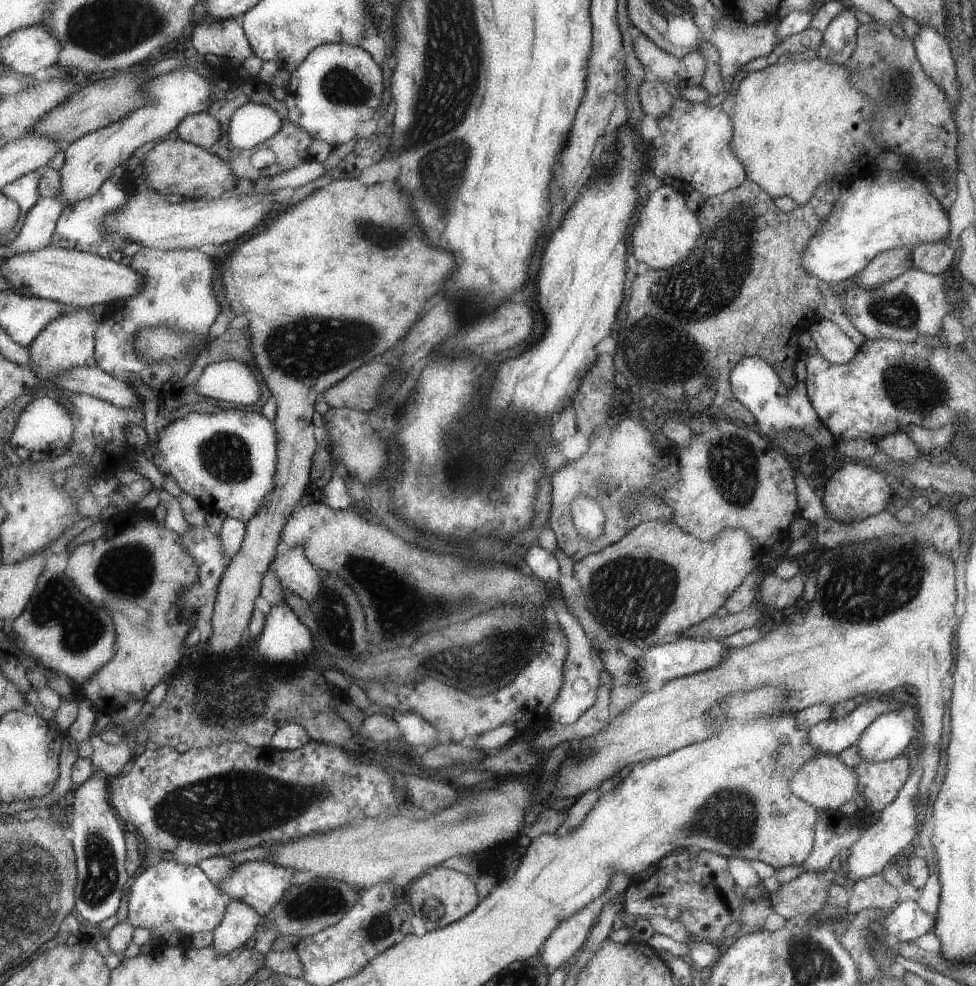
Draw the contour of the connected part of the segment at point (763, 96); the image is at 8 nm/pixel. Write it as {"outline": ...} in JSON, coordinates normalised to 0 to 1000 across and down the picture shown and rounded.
{"outline":[[[811,56],[802,65],[792,63],[789,66],[784,66],[784,69],[780,71],[766,73],[764,78],[757,83],[755,93],[751,97],[751,105],[746,111],[746,114],[750,126],[748,151],[752,154],[755,162],[762,168],[765,181],[776,186],[776,189],[780,189],[789,200],[807,199],[815,207],[823,209],[827,208],[829,203],[833,201],[834,194],[837,193],[838,188],[849,184],[858,177],[864,176],[866,170],[868,172],[874,170],[874,164],[878,164],[882,160],[882,154],[884,154],[884,158],[892,158],[892,160],[899,156],[898,144],[893,139],[893,132],[891,131],[891,121],[900,112],[900,105],[871,84],[873,75],[866,66],[849,63],[847,60],[842,60],[837,56],[828,61],[817,61],[816,59],[816,56]]]}

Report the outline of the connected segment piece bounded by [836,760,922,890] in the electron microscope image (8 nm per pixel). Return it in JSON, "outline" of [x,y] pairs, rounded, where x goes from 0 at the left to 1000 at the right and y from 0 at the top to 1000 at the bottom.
{"outline":[[[940,771],[940,775],[932,780],[932,784],[919,802],[917,809],[902,825],[899,825],[899,832],[890,831],[887,841],[869,860],[870,866],[866,870],[868,886],[864,885],[863,876],[861,876],[860,884],[857,885],[857,898],[862,897],[869,903],[870,899],[874,898],[877,892],[901,885],[913,868],[917,868],[925,858],[929,858],[933,854],[933,850],[938,848],[938,840],[940,840],[940,830],[938,830],[940,819],[938,817],[940,817],[940,797],[944,797],[944,791],[945,777]]]}

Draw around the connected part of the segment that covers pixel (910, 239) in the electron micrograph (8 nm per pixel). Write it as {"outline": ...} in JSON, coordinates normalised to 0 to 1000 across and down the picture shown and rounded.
{"outline":[[[906,172],[901,173],[901,178],[886,178],[886,181],[870,181],[870,185],[868,185],[868,191],[864,189],[861,192],[861,201],[858,205],[855,206],[855,211],[852,215],[848,217],[847,220],[842,222],[840,229],[837,231],[834,239],[828,244],[826,248],[826,253],[822,257],[823,262],[823,274],[825,276],[829,276],[834,278],[838,283],[841,283],[843,286],[852,287],[852,288],[862,288],[865,284],[868,284],[870,281],[876,280],[881,276],[882,273],[885,273],[886,270],[890,268],[890,265],[893,264],[894,261],[898,261],[899,258],[905,257],[909,253],[919,253],[919,252],[927,252],[930,249],[938,251],[940,248],[944,248],[946,246],[970,246],[971,238],[973,237],[973,223],[972,219],[969,217],[967,211],[965,210],[964,205],[957,200],[957,197],[948,189],[945,185],[927,185],[927,183],[923,183],[919,175],[929,175],[929,174],[908,174]]]}

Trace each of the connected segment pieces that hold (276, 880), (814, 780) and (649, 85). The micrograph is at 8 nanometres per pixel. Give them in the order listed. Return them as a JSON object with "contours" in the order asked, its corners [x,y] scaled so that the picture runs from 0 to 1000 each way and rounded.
{"contours":[[[[253,873],[225,897],[226,903],[239,912],[249,912],[272,930],[301,898],[300,881],[278,873]]],[[[833,765],[831,771],[811,788],[808,799],[818,810],[834,817],[835,822],[858,822],[866,813],[876,813],[879,785],[875,778],[863,774],[855,766]]],[[[663,78],[654,88],[654,99],[660,116],[676,121],[685,114],[691,95],[672,79]]]]}

